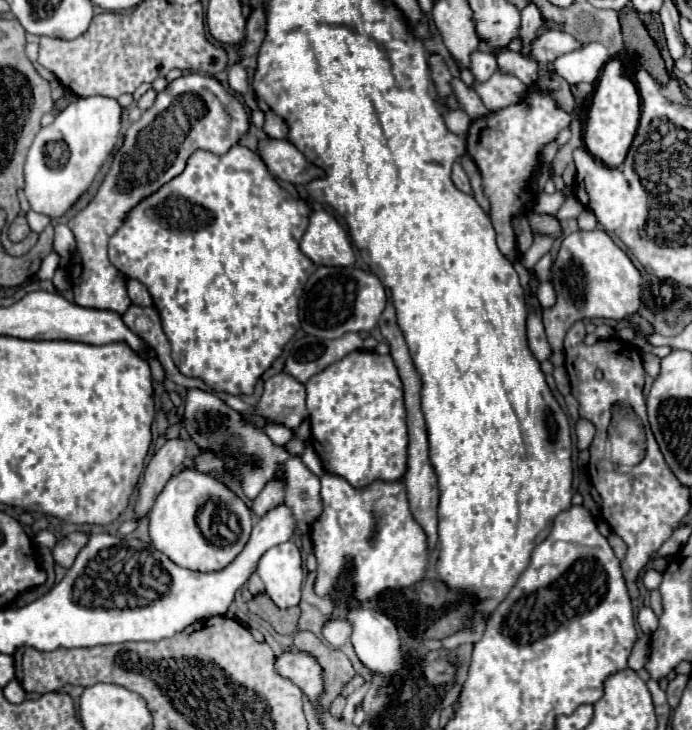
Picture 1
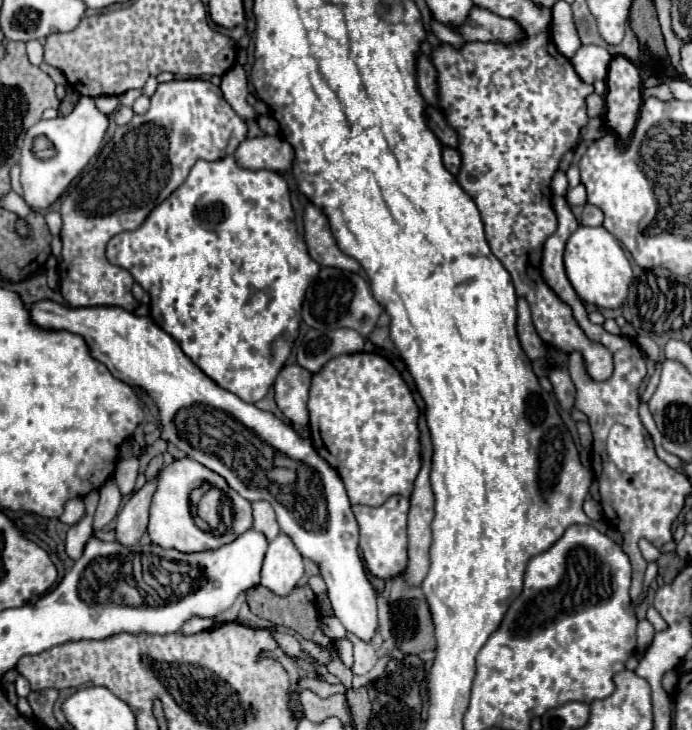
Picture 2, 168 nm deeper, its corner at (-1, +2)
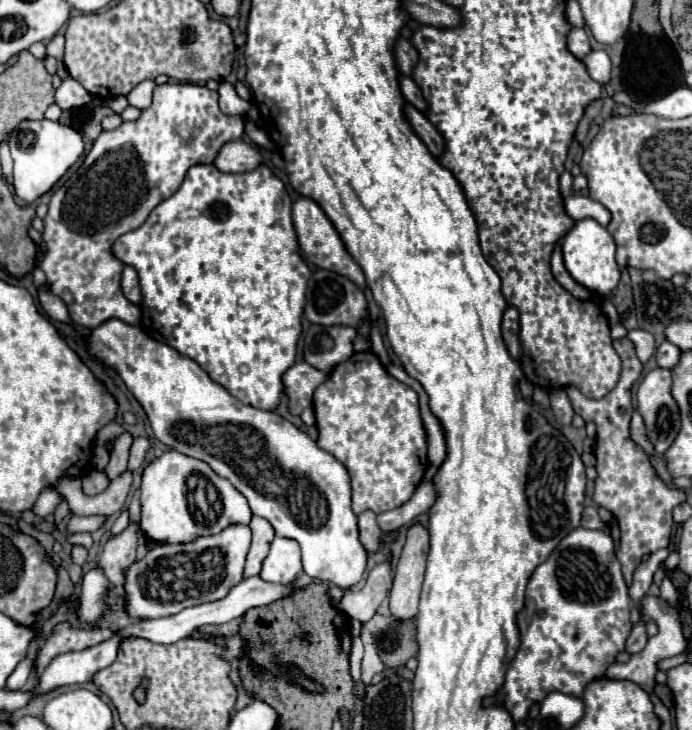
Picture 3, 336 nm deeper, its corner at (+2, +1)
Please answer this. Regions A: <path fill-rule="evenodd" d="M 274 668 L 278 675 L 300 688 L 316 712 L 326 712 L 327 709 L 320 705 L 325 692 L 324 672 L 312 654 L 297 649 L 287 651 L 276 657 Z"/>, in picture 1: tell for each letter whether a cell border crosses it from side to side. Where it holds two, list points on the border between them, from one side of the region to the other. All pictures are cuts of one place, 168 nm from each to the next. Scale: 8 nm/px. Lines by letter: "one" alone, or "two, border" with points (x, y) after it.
A: one

